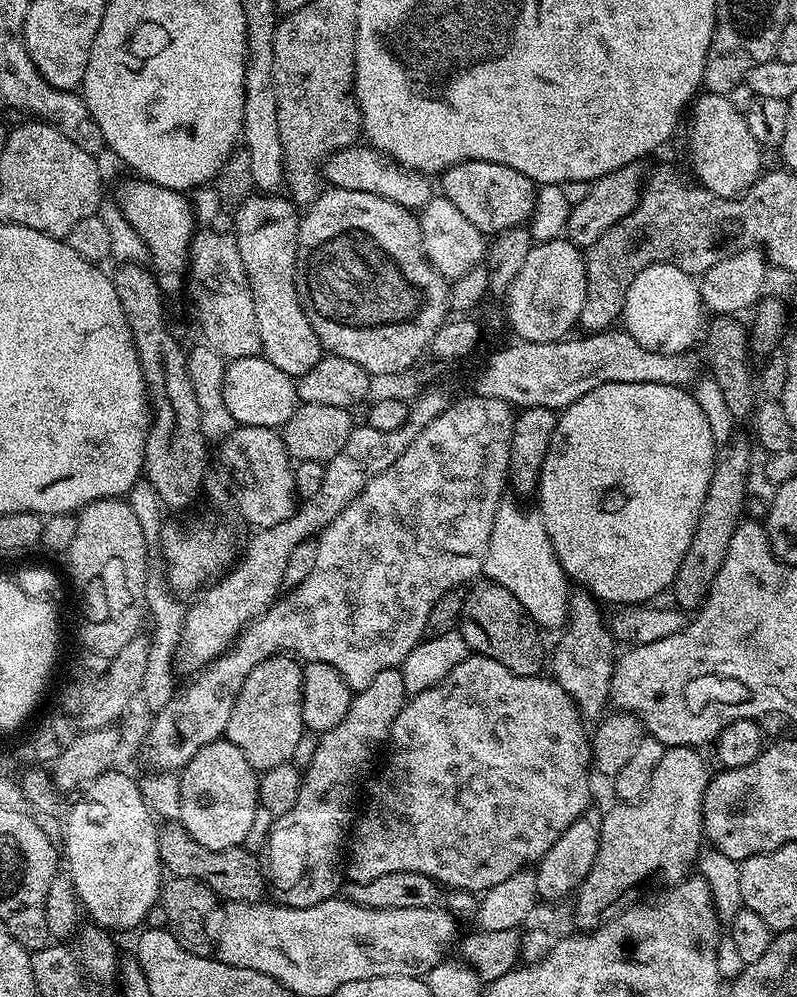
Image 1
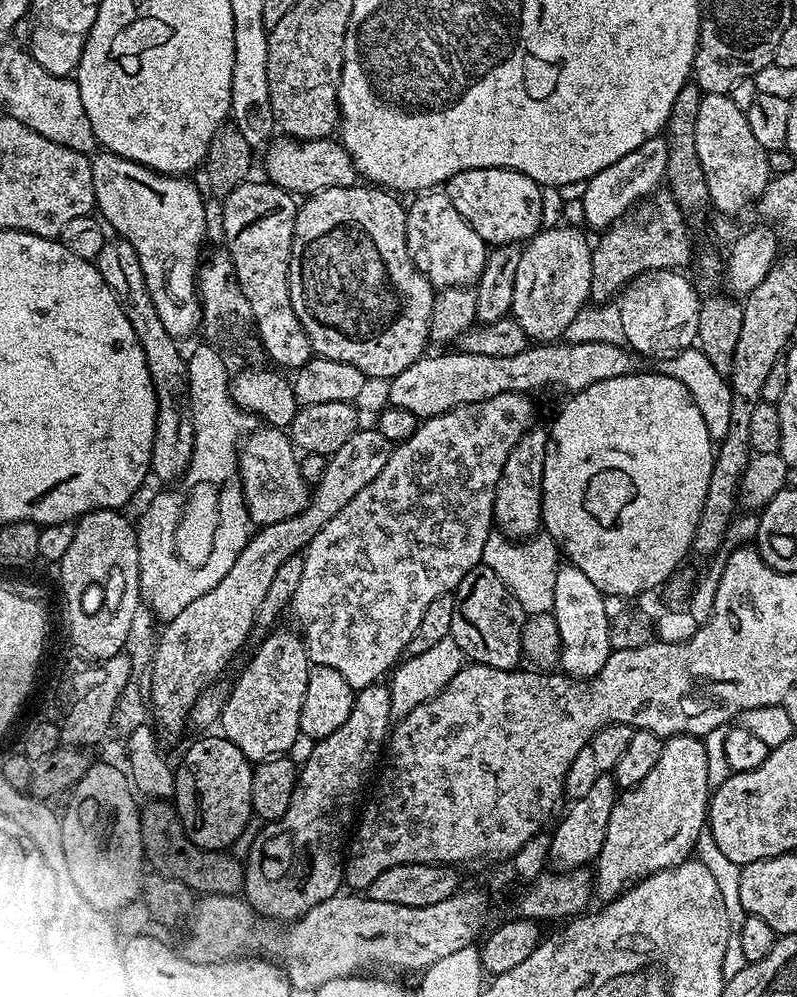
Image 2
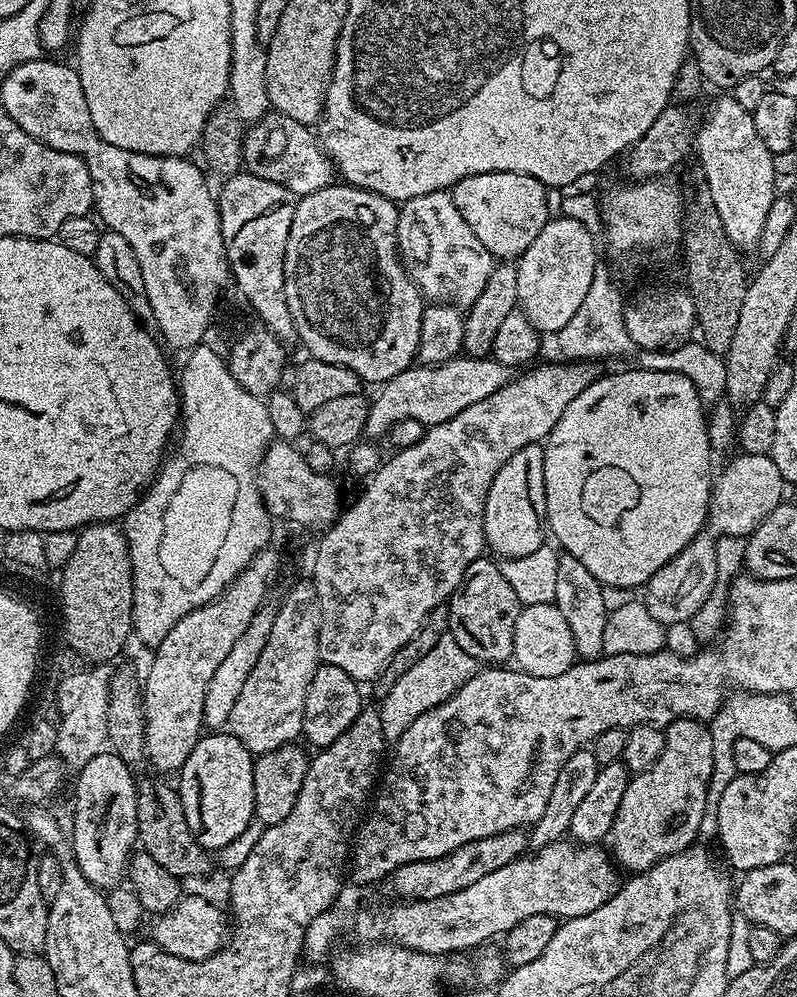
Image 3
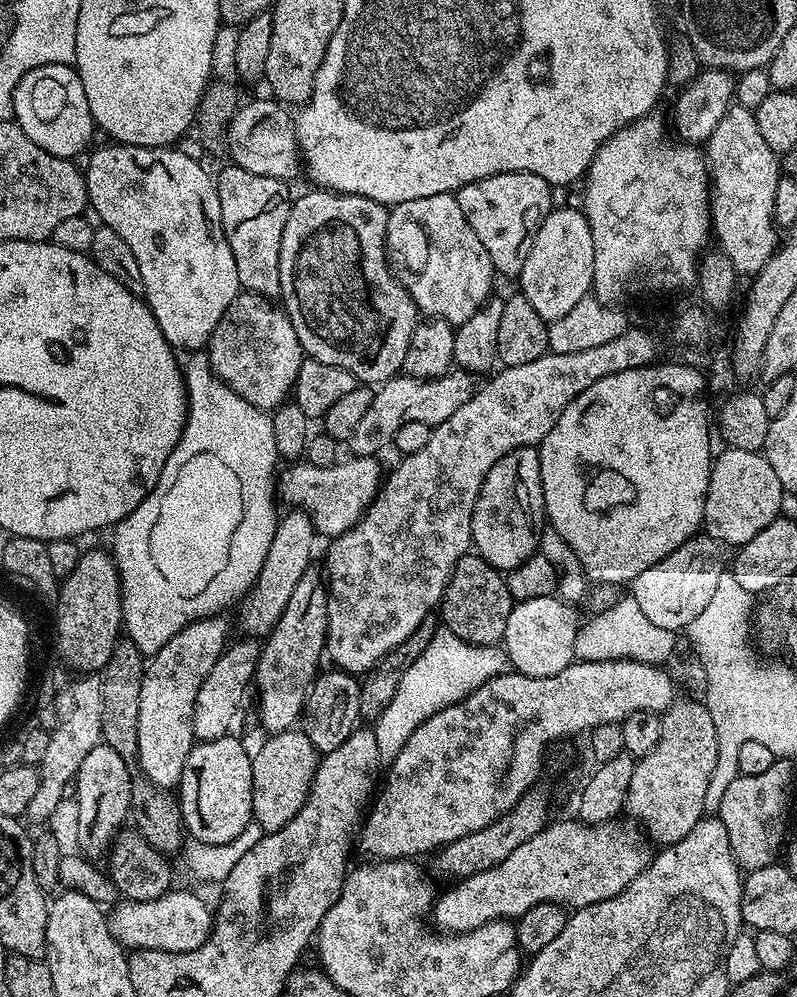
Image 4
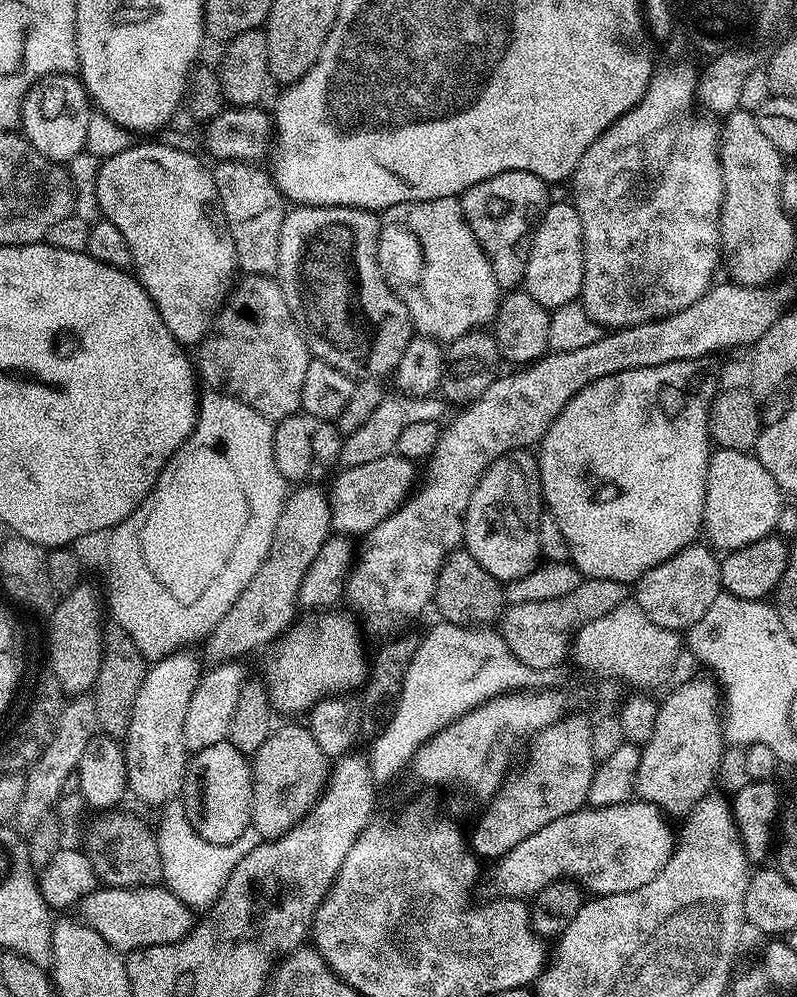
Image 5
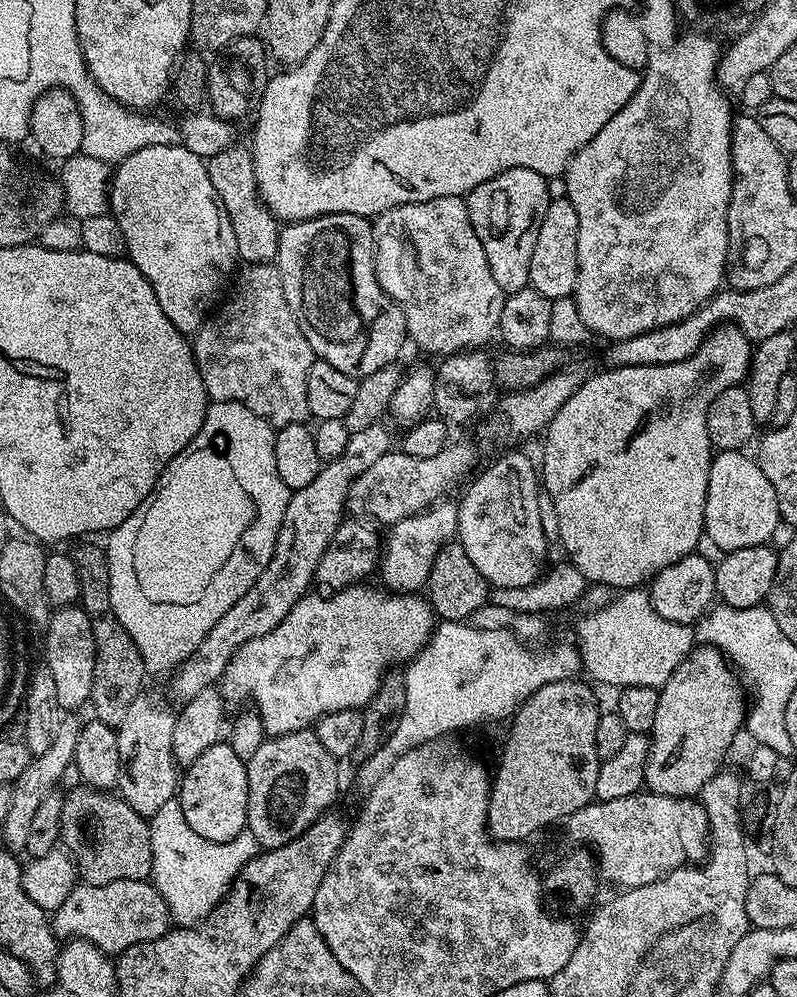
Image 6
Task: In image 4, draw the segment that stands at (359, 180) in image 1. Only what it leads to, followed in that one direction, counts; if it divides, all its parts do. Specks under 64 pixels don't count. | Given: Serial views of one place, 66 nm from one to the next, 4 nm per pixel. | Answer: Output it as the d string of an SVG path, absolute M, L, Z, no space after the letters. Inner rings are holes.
M267 99L252 100L249 104L244 102L239 105L228 124L226 152L227 155L232 155L231 163L242 170L250 170L250 174L262 174L266 178L292 182L302 172L302 157L296 141L296 122L293 113L285 105L275 99Z

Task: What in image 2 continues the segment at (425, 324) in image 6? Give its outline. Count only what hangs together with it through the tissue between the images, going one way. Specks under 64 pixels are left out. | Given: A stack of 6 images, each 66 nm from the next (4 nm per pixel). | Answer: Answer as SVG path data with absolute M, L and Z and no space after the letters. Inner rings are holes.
M429 190L417 195L406 211L406 242L410 250L410 258L414 266L439 290L450 286L472 286L480 279L486 266L486 258L490 251L478 234L454 210L454 202L450 202L447 191Z

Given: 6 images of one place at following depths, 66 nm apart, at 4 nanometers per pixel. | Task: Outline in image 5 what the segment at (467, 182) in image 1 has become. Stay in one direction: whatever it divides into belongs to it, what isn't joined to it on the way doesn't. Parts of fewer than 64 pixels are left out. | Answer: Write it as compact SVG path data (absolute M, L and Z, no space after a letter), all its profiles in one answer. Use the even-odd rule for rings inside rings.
M503 172L494 178L486 178L486 182L470 186L459 197L460 205L464 207L464 220L470 226L470 230L474 230L474 238L478 238L501 289L516 290L523 285L526 262L530 258L532 235L549 205L548 187L545 180L532 172Z

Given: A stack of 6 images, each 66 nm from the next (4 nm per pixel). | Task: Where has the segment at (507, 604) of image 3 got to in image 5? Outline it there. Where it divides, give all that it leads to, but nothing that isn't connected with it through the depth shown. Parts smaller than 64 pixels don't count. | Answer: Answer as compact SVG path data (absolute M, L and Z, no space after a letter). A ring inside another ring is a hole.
M466 550L451 552L438 574L434 608L440 611L439 619L462 627L492 626L501 619L506 608L504 589Z

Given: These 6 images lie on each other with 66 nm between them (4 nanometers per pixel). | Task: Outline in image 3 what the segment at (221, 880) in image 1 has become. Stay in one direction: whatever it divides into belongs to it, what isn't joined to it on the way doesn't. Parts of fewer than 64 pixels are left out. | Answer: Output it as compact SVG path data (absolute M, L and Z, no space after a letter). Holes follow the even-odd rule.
M141 779L136 786L136 809L138 818L136 819L136 835L138 837L139 847L162 870L166 870L177 878L184 876L204 876L214 868L212 860L206 849L201 846L194 838L190 826L186 822L184 807L180 801L179 791L168 784L163 784L160 780L143 780Z

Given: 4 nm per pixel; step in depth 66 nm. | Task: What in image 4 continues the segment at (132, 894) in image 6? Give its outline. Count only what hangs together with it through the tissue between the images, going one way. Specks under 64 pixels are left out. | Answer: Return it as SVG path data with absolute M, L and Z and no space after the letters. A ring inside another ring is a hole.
M170 890L165 896L153 900L121 899L111 905L107 913L108 925L119 944L125 949L135 950L166 950L167 952L189 952L198 950L208 940L212 933L214 912L204 905L200 896L192 892L176 892Z

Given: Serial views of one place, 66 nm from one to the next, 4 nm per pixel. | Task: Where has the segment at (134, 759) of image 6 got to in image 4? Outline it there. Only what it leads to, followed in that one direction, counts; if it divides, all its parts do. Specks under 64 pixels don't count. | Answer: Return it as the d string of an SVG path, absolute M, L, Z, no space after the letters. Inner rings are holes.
M223 615L207 616L178 630L162 650L147 661L142 678L142 698L138 698L138 758L142 774L154 786L175 789L182 778L182 766L190 758L196 740L194 734L194 702L206 674L214 670L214 662L229 643L228 624Z

